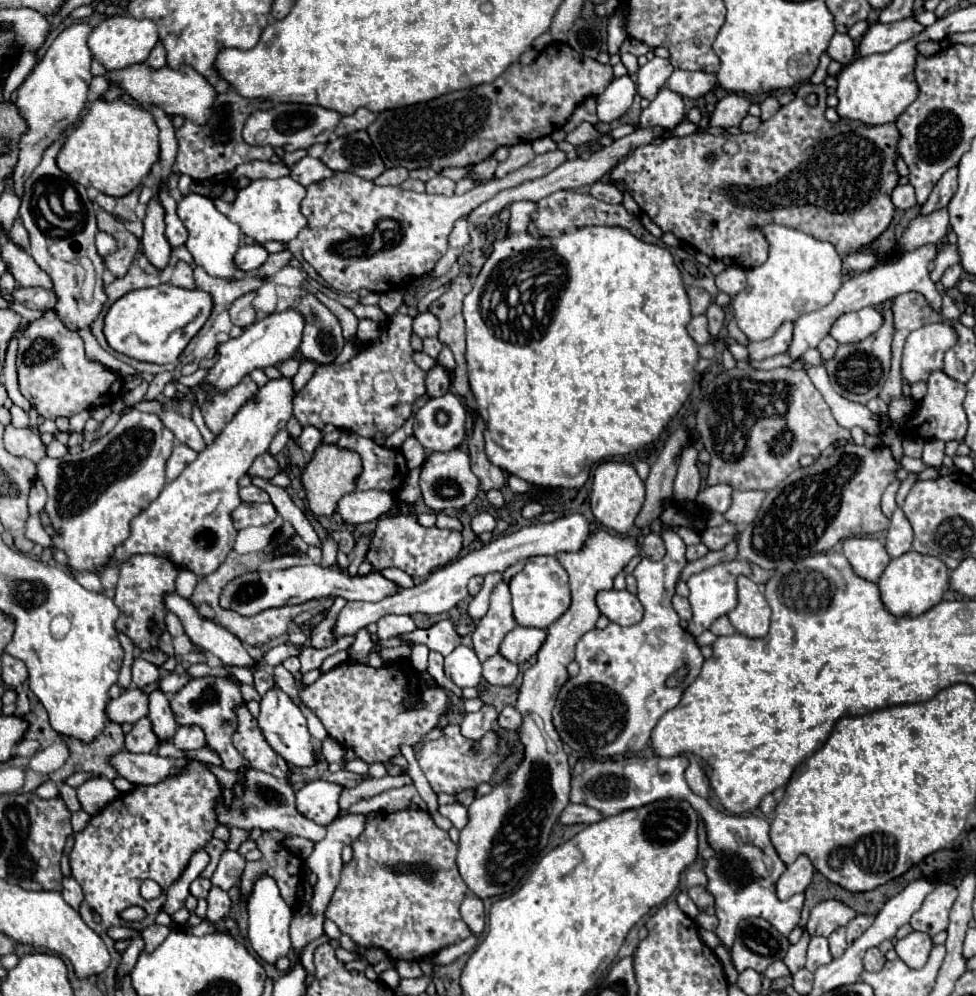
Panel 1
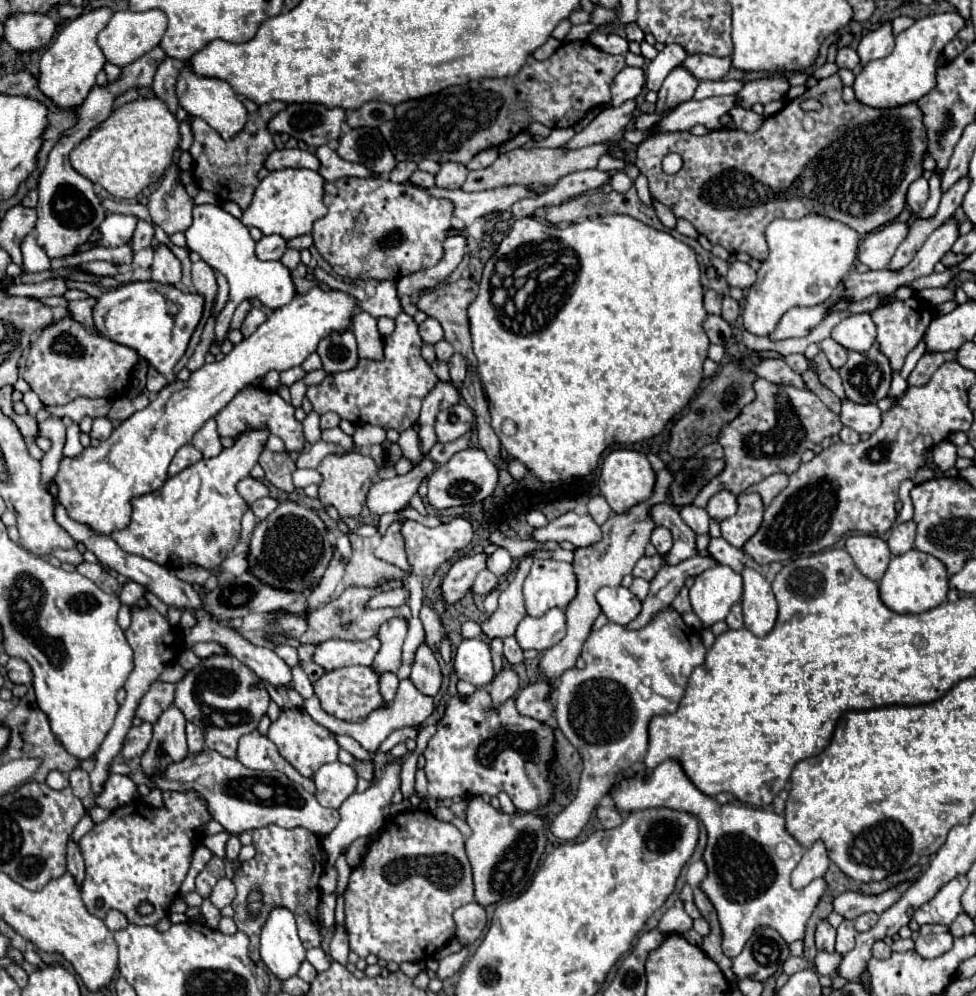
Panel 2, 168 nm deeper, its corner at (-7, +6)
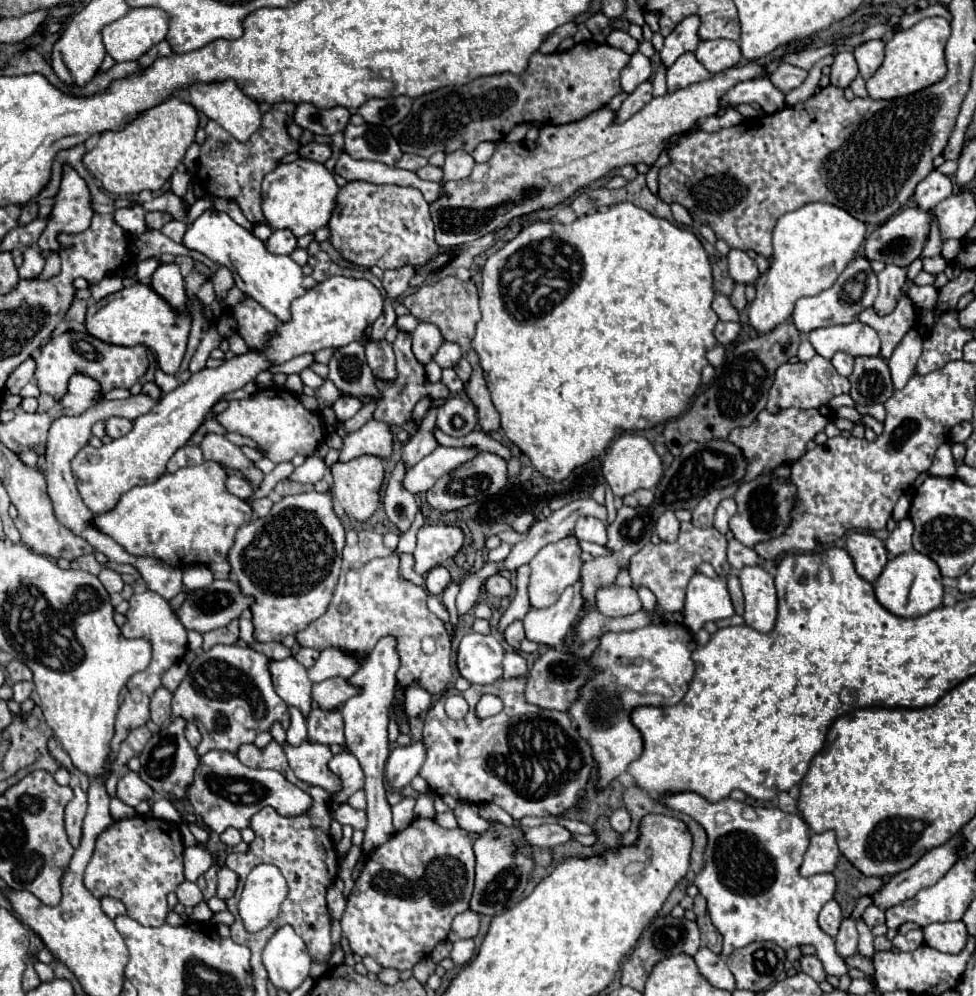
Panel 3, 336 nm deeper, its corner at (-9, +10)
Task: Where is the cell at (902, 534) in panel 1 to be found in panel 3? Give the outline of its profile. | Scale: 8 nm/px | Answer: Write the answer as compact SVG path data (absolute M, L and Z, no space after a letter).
M903 519L897 523L895 531L887 537L885 541L885 547L891 555L901 555L901 553L907 553L907 551L913 551L913 545L911 545L911 535L913 535L913 523L911 519Z

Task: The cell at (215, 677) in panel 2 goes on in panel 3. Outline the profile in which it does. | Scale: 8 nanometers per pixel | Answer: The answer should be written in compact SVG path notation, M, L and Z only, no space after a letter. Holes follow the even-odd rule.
M215 645L203 655L195 657L189 665L187 677L181 681L171 701L173 717L195 721L201 731L201 743L197 755L205 755L211 749L237 753L245 743L253 743L261 731L269 731L273 723L289 727L287 703L275 693L269 673L269 657L247 645ZM235 709L245 709L245 721L233 717Z

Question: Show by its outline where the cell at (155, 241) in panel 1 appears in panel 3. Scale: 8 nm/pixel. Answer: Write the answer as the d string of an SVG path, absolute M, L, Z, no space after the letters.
M165 263L159 265L155 275L153 275L153 291L163 297L177 313L185 309L187 303L187 293L185 293L185 281L175 263Z

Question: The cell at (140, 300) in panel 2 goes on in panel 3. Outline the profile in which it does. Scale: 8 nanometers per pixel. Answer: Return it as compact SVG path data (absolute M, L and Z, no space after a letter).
M143 283L125 287L117 293L107 295L95 305L89 305L87 319L85 319L87 333L105 343L123 345L123 347L141 344L153 349L159 359L161 371L167 375L175 375L183 361L189 325L191 325L191 319L187 313L181 313L181 315L171 313L171 305L167 305L167 301L163 301L151 287Z

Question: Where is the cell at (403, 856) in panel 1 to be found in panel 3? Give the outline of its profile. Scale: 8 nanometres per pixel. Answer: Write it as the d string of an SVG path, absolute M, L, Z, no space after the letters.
M415 819L407 829L395 833L375 853L371 853L359 873L355 887L347 899L347 909L341 919L343 935L347 937L353 953L373 957L381 967L397 971L413 969L415 963L429 957L437 943L445 941L455 915L469 909L473 893L475 855L467 831L443 829L433 819Z

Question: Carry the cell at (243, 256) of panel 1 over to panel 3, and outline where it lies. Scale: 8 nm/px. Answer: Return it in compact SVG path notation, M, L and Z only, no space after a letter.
M275 229L265 245L275 255L291 255L291 251L297 247L297 237L289 229Z

